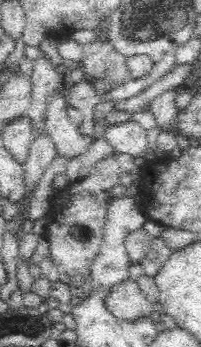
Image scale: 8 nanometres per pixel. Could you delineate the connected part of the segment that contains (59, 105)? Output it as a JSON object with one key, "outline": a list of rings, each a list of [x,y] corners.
{"outline":[[[60,93],[54,94],[48,102],[46,127],[52,146],[55,148],[55,157],[64,162],[84,154],[93,142],[93,135],[82,134],[68,117],[63,96]]]}

